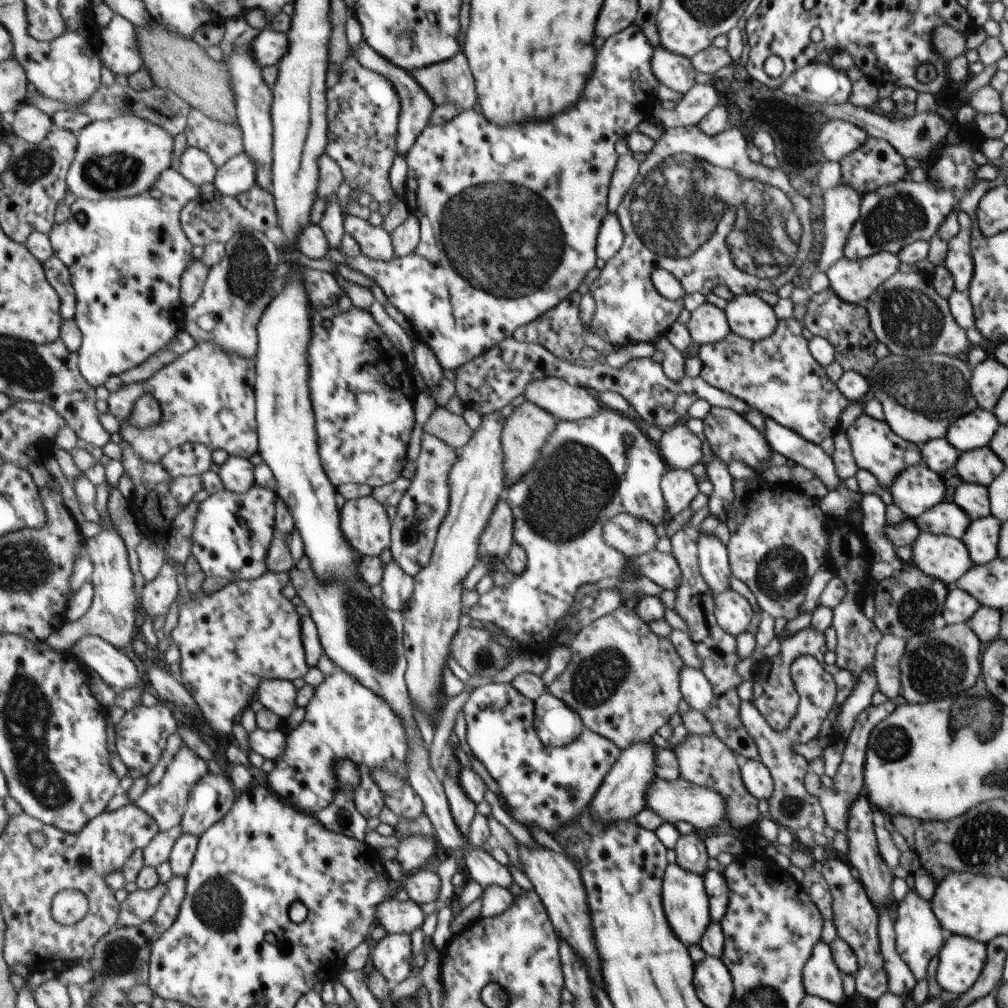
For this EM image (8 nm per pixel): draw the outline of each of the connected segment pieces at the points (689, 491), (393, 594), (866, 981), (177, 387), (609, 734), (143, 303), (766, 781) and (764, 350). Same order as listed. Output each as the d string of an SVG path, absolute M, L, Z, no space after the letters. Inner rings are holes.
M681 469L667 470L661 478L661 491L665 497L667 514L670 520L681 510L689 507L689 502L698 493L697 481L691 471Z
M393 559L383 569L382 601L387 608L405 611L415 590L415 579L409 576Z
M837 854L825 857L818 868L830 890L833 911L832 923L836 930L836 936L843 939L853 951L858 964L858 971L852 976L855 994L877 1001L887 990L885 988L887 979L883 968L881 968L881 953L879 952L879 940L877 940L877 912L871 906L871 902L867 900L861 884L855 882L853 876L849 874L851 870L847 868L847 864L837 860Z
M203 341L195 348L192 348L186 355L180 356L177 360L175 360L175 362L172 362L171 364L165 366L165 368L162 368L157 374L155 374L155 376L152 376L149 380L140 383L131 383L128 385L123 384L118 391L110 393L108 397L110 413L118 418L118 424L115 429L119 431L120 436L123 438L123 440L130 442L131 446L134 446L134 451L137 452L137 454L141 456L141 458L143 458L145 462L159 463L166 454L169 454L171 452L171 450L187 443L203 443L205 446L208 446L209 448L215 450L225 450L230 456L235 455L236 457L252 459L260 452L260 436L258 435L258 419L256 418L258 411L255 392L256 378L256 357L253 357L251 360L249 360L245 357L240 357L239 355L232 355L221 345L216 345L215 343L210 343L209 341ZM147 393L155 396L155 398L157 398L157 400L159 400L159 402L161 403L162 419L155 426L142 429L137 425L134 425L130 421L130 418L132 417L136 402L144 394Z
M627 604L619 605L612 613L599 617L596 621L591 621L587 626L584 626L568 644L571 656L566 668L556 676L552 682L545 687L545 692L553 695L555 698L561 699L571 710L578 713L579 718L585 724L585 728L589 729L592 733L598 734L603 738L609 739L620 751L626 749L629 745L635 743L650 743L651 734L669 720L671 714L677 712L677 704L681 702L681 678L677 678L677 674L680 674L683 669L682 658L678 655L678 651L675 650L675 646L669 638L655 636L647 624L643 624L643 620L635 614L633 608L627 608Z
M173 166L163 172L162 176L158 178L157 184L153 188L146 190L145 193L135 195L135 198L121 198L121 200L105 199L102 201L92 201L89 199L77 199L71 207L72 216L55 225L49 233L55 255L57 255L65 264L72 274L72 283L76 290L77 308L74 319L77 321L79 328L83 333L82 347L77 350L79 354L79 370L81 374L96 388L103 386L111 375L121 375L147 362L154 354L159 353L165 349L171 341L185 328L185 304L182 301L182 278L186 270L193 263L193 244L187 238L183 226L181 226L181 210L185 208L185 204L189 204L191 200L199 198L201 195L201 188L197 186L192 180L185 178L177 168Z
M747 759L740 768L740 777L745 790L757 800L768 800L773 796L773 776L761 761Z
M795 317L779 319L778 328L769 337L755 342L729 331L721 340L699 346L697 357L702 364L699 376L709 386L744 400L747 406L763 416L796 432L801 438L818 444L837 430L837 416L842 414L849 402L810 353L809 341L803 337L802 328Z

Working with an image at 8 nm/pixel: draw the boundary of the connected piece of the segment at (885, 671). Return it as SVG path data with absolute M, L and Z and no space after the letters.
M884 634L877 644L874 654L874 673L877 679L878 691L888 700L900 694L899 659L906 642L899 637Z

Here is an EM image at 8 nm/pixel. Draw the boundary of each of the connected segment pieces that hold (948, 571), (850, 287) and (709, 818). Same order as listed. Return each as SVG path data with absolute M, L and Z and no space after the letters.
M920 532L910 547L913 564L944 585L961 580L973 565L967 546L947 535Z
M879 251L861 260L841 257L825 272L829 287L843 302L862 304L875 289L897 271L897 254Z
M655 776L653 784L651 784L649 792L646 794L645 808L653 811L662 821L671 824L685 821L697 830L707 830L711 826L724 826L727 816L725 799L718 792L707 787L691 784L681 778L668 781Z

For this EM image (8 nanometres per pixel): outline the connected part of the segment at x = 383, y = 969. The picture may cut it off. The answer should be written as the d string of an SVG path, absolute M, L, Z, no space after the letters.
M407 933L387 934L371 947L372 962L392 986L405 982L413 972L413 940Z

